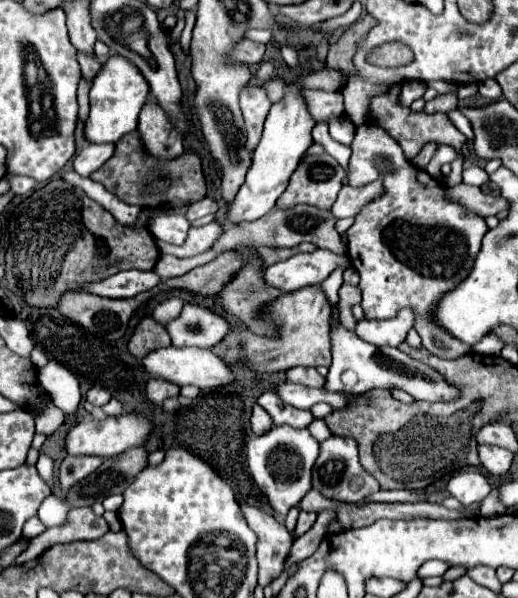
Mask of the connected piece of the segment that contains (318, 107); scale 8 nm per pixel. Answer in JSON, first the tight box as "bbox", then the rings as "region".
{"bbox":[305,91,343,121],"region":[[[307,91],[305,95],[315,121],[329,121],[331,117],[343,113],[343,95],[337,91]]]}

